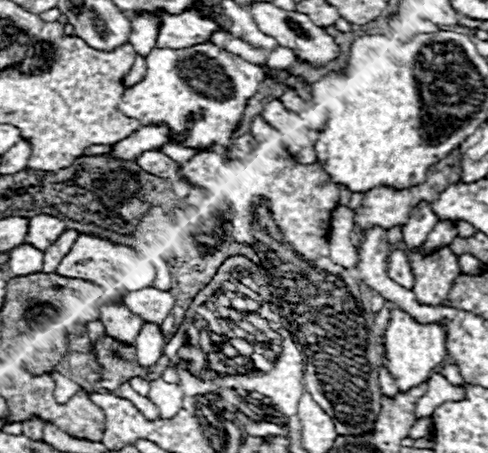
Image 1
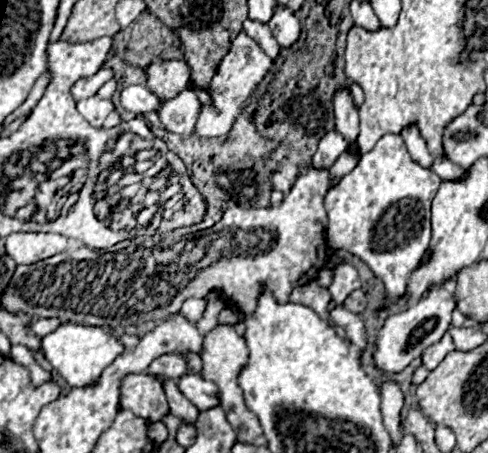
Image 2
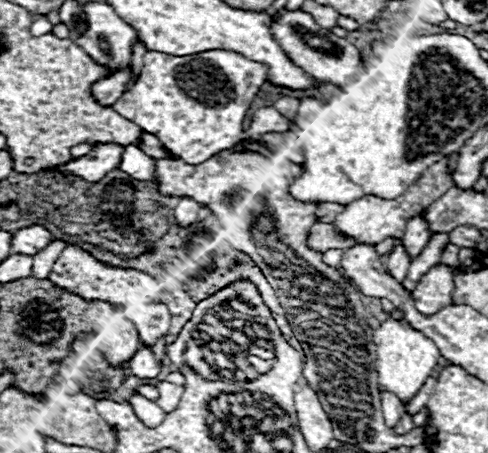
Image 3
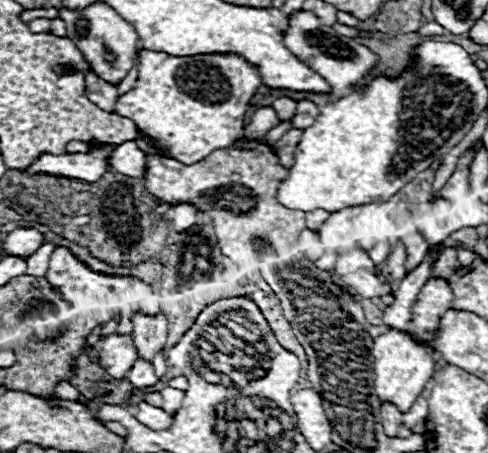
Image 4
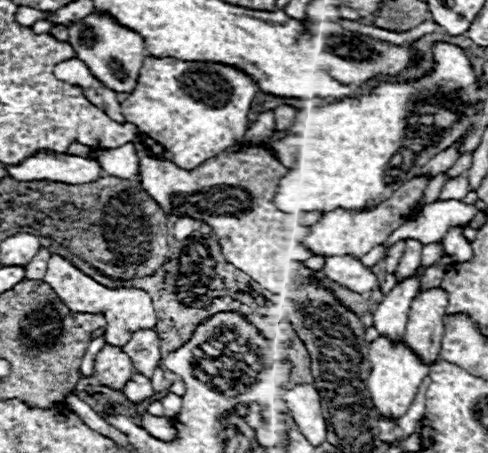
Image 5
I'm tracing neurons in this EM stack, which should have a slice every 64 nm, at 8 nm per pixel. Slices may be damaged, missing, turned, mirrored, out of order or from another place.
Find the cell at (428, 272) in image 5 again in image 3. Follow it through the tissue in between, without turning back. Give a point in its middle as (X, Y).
(450, 258)

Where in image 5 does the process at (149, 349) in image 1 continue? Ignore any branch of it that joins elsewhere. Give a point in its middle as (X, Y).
(138, 390)

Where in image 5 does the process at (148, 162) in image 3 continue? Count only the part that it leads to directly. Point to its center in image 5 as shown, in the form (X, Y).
(123, 162)

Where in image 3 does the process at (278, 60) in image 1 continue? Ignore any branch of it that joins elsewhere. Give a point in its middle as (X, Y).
(195, 104)

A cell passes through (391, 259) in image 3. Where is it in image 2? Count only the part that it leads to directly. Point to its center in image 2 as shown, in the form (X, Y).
(171, 365)

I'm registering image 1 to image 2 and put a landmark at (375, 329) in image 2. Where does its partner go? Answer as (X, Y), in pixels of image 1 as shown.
(312, 78)

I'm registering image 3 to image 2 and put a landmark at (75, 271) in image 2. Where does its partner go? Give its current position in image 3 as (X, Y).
(329, 378)

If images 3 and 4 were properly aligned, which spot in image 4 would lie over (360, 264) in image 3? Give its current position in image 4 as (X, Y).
(360, 266)

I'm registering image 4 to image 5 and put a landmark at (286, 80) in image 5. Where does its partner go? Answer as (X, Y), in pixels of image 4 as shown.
(283, 78)

